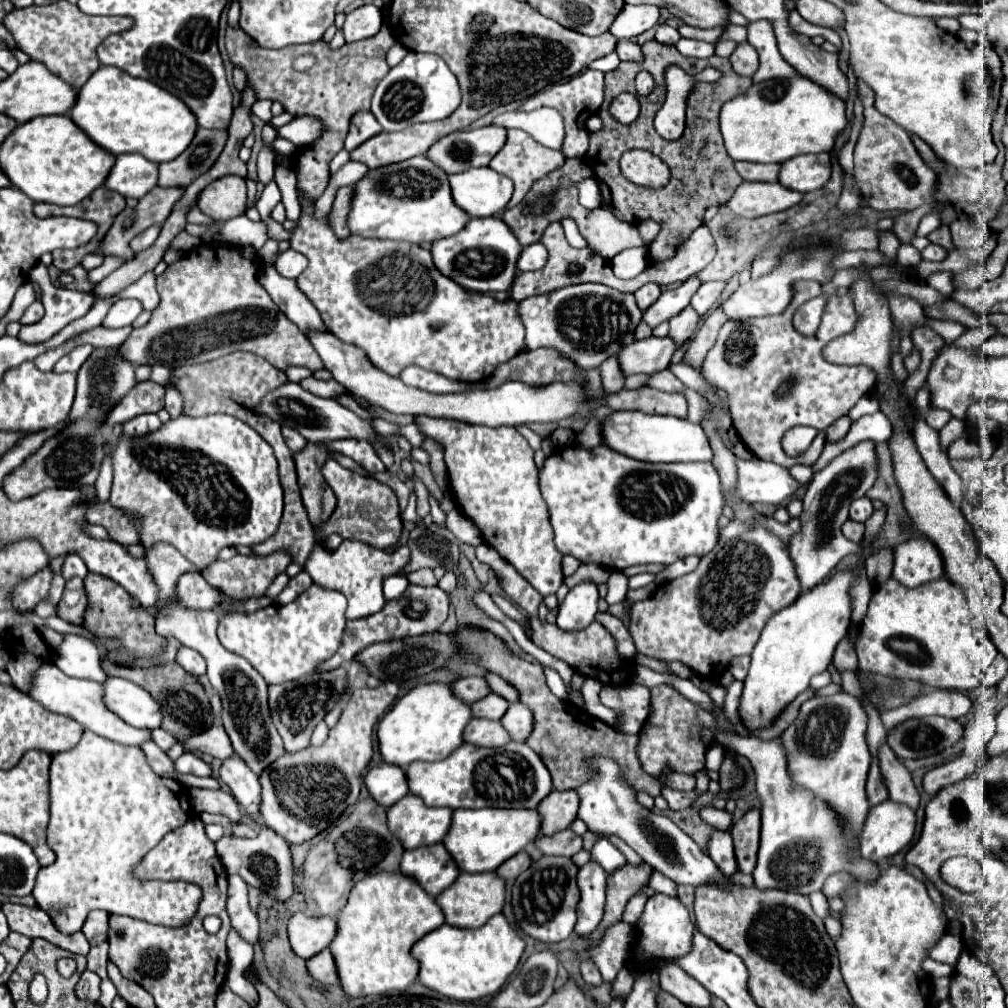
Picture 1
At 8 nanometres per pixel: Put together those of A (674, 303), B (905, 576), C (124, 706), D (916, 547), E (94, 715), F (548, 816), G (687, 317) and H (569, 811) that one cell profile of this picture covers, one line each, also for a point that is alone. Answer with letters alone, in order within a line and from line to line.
A
B D
C
E
F H
G

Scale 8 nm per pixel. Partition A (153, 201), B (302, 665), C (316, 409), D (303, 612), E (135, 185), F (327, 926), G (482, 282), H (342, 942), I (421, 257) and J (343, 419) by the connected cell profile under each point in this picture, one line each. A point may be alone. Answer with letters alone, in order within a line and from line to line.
A
B D
C J
E
F
G
H
I

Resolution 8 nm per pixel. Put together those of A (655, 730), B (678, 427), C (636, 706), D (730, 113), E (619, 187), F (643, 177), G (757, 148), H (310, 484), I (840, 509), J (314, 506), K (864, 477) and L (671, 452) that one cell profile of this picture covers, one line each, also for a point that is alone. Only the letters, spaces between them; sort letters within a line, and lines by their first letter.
A
B L
C
D G
E
F
H J
I K

